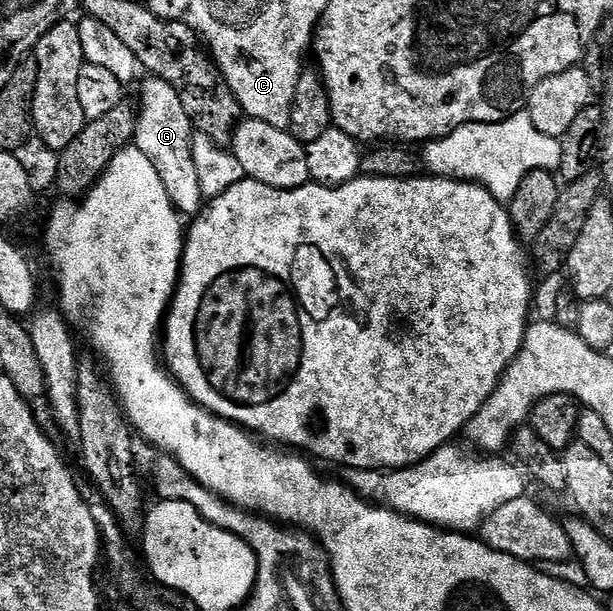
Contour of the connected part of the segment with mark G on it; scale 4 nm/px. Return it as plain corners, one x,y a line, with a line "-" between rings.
148,78
143,81
142,87
144,93
141,94
140,100
144,109
138,112
139,129
134,141
135,147
139,148
142,154
146,154
150,162
154,162
176,211
185,217
196,218
201,215
206,199
202,183
199,182
196,148
194,143
192,144
192,117
188,115
180,91
173,81

